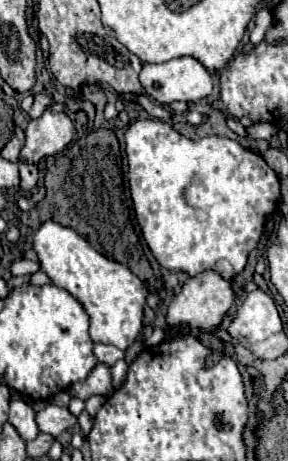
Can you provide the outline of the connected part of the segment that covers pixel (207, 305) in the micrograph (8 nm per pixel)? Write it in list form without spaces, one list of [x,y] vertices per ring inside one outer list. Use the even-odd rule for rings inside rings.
[[[206,270],[202,274],[198,274],[196,278],[188,278],[182,286],[182,292],[178,296],[174,296],[174,300],[168,306],[166,312],[166,322],[170,328],[200,328],[200,332],[208,332],[214,330],[224,314],[230,310],[234,300],[234,292],[228,280],[224,280],[218,272],[214,270]]]

